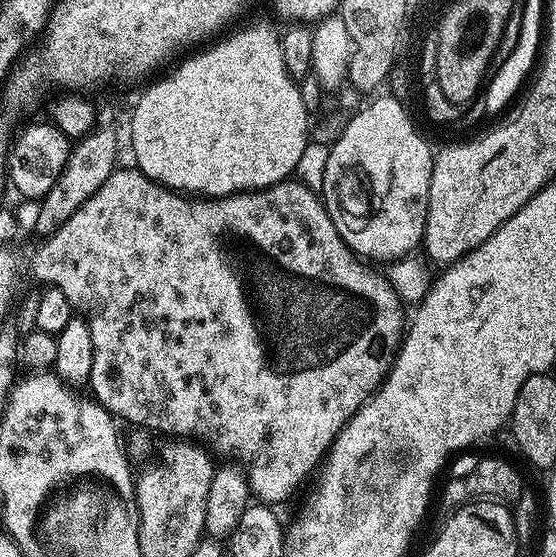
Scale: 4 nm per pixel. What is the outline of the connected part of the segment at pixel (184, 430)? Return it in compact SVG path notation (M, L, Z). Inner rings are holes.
M116 168L109 180L105 180L105 184L101 184L101 188L97 188L97 192L93 192L93 196L89 196L89 200L85 200L85 204L81 204L81 208L57 228L57 232L42 239L43 244L35 254L35 274L43 284L61 288L61 292L69 296L69 304L87 323L93 336L93 372L89 390L96 402L100 402L116 419L132 422L132 427L146 428L151 432L160 430L183 440L194 440L209 448L212 455L220 454L223 460L234 460L247 475L252 495L260 503L283 502L311 473L311 477L316 473L348 420L382 386L403 345L405 303L391 286L386 273L378 274L371 267L374 265L368 264L349 248L349 244L345 244L323 206L322 197L316 191L314 194L303 182L288 180L260 190L210 198L170 190L145 176L138 168L130 169Z

